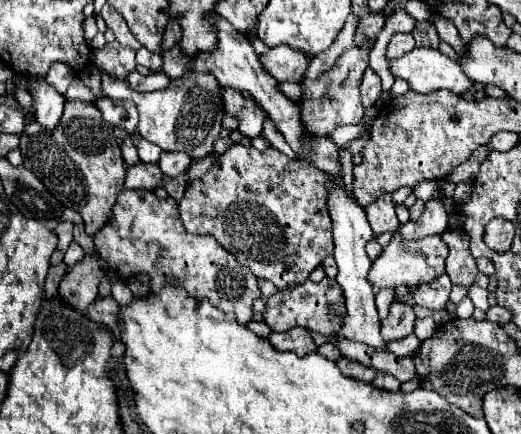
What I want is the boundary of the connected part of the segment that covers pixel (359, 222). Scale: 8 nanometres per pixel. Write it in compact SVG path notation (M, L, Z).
M331 186L329 190L329 212L331 212L331 220L333 220L333 238L335 238L335 262L339 266L339 274L337 274L337 282L343 288L345 294L345 302L347 302L347 316L343 320L343 328L339 330L339 334L335 334L336 342L339 338L347 338L347 340L359 340L363 344L367 344L369 348L375 350L383 350L385 348L385 340L379 334L379 316L375 310L375 294L371 290L371 282L367 282L367 270L371 268L371 260L365 254L365 244L375 238L367 218L365 218L365 210L347 196L345 188L335 188Z

